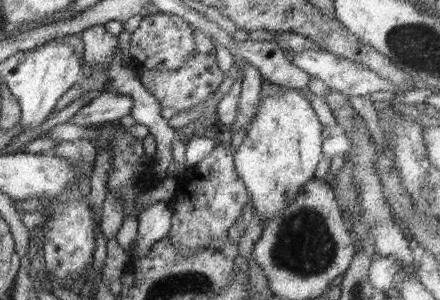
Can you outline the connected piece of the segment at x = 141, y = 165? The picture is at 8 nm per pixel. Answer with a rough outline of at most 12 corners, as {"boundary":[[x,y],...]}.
{"boundary":[[119,121],[83,126],[101,132],[90,140],[112,149],[108,192],[128,217],[138,197],[163,177],[154,174],[142,140]]}

